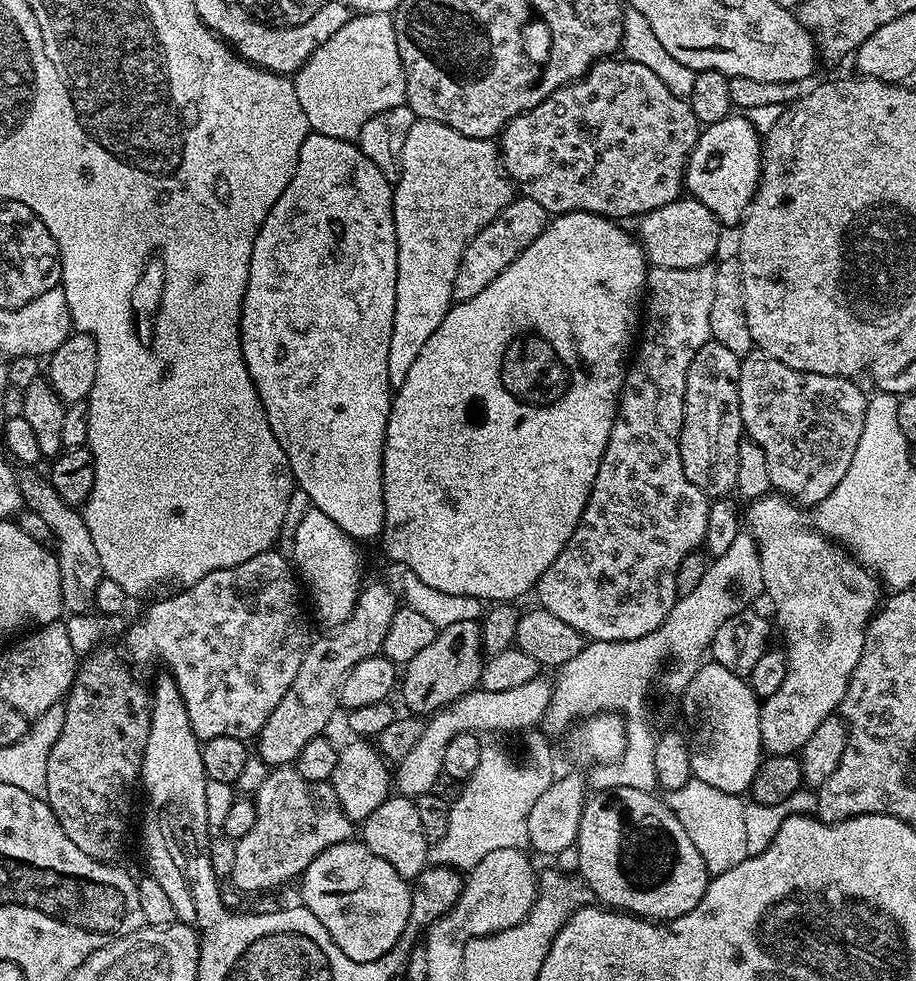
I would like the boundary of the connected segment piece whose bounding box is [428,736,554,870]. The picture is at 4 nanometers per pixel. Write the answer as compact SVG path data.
M536 736L528 744L532 764L519 764L504 748L490 742L484 744L482 758L474 774L463 781L460 797L450 804L450 826L443 838L428 850L429 865L469 870L478 866L486 854L506 847L523 849L528 844L527 818L534 802L546 794L554 779L552 748L544 736Z

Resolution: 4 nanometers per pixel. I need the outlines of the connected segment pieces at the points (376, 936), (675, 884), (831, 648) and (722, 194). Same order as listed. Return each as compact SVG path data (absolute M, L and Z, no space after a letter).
M351 838L342 841L341 844L332 845L328 849L322 850L322 852L306 866L299 884L300 896L304 899L301 900L303 907L308 908L310 914L314 914L314 918L318 918L318 922L322 922L322 926L326 926L326 930L330 934L330 938L334 938L338 950L342 950L342 954L346 954L346 958L354 958L354 962L374 962L378 958L382 958L399 942L402 938L402 934L406 930L406 922L410 918L410 906L412 905L412 888L410 887L409 881L401 878L398 874L398 870L394 870L394 866L390 866L390 862L386 862L386 858L378 858L378 854L374 854L374 850L367 848L359 839Z
M602 788L593 791L584 801L581 825L578 826L574 845L579 875L587 891L597 896L601 905L621 912L631 912L633 916L643 916L657 922L667 922L682 914L690 914L702 894L706 894L710 873L698 847L690 840L690 835L668 808L652 792L637 788Z
M779 494L751 501L746 508L746 528L756 539L760 550L762 588L765 593L768 591L776 607L774 624L780 627L780 636L784 639L782 651L788 659L786 678L781 688L760 705L764 750L773 756L799 753L823 720L839 709L854 666L858 666L858 658L862 658L868 624L882 603L879 579L836 541L816 531L809 521L807 524L799 511L803 512L789 497Z
M729 114L722 122L707 125L701 131L698 142L688 159L688 169L684 172L684 186L687 195L694 200L752 199L756 187L760 185L762 171L762 136L747 120L744 114Z

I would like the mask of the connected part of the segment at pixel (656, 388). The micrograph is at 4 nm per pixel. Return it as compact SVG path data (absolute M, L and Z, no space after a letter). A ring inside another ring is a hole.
M703 264L686 270L674 270L670 268L649 267L648 282L646 285L646 303L642 308L642 331L638 336L638 347L631 357L624 373L624 388L620 392L620 404L616 408L614 426L610 430L610 438L606 450L602 454L602 462L598 466L598 474L594 478L594 486L590 490L590 498L586 502L586 510L562 554L554 558L554 562L547 568L546 574L538 578L534 589L539 607L545 608L550 614L562 618L562 622L574 626L589 641L601 640L602 642L626 642L634 638L642 638L656 629L662 619L662 607L660 608L660 584L675 581L678 562L686 558L686 554L697 551L703 545L706 534L706 518L708 517L709 497L704 495L690 478L686 478L686 470L682 470L682 458L680 457L680 431L682 430L682 418L684 417L684 395L686 394L686 370L690 370L690 362L702 346L712 339L710 334L710 305L714 303L714 274L716 264Z

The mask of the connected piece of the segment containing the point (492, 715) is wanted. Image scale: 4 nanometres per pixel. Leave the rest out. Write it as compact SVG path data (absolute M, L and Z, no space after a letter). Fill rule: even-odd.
M547 675L535 676L526 686L517 686L514 690L498 690L486 692L473 690L465 696L459 696L447 708L440 709L425 723L422 738L414 745L414 750L402 758L394 768L394 788L399 795L415 798L425 796L433 791L436 783L444 776L443 759L446 746L452 739L463 732L520 732L523 728L532 728L543 721L546 710L550 706L553 681Z

